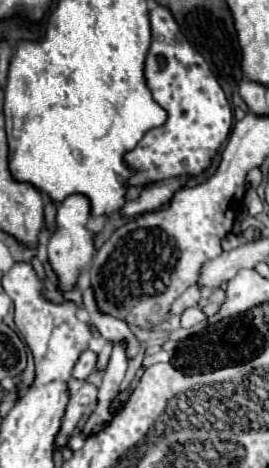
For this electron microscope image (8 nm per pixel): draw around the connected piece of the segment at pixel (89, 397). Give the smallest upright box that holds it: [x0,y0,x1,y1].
[54,383,98,451]

